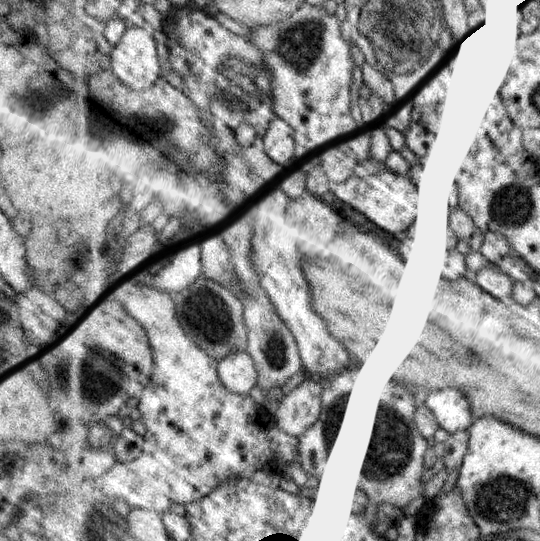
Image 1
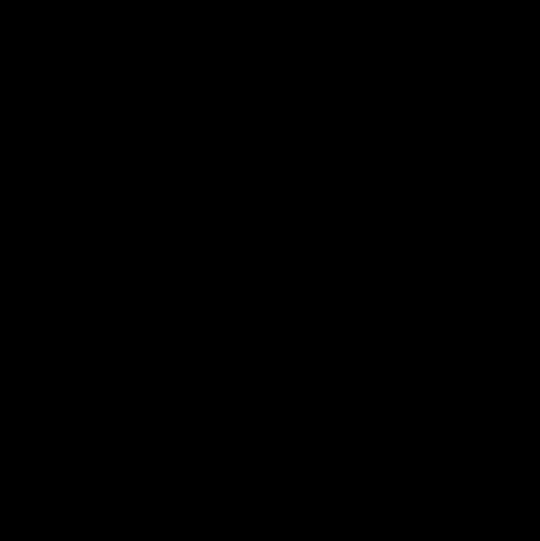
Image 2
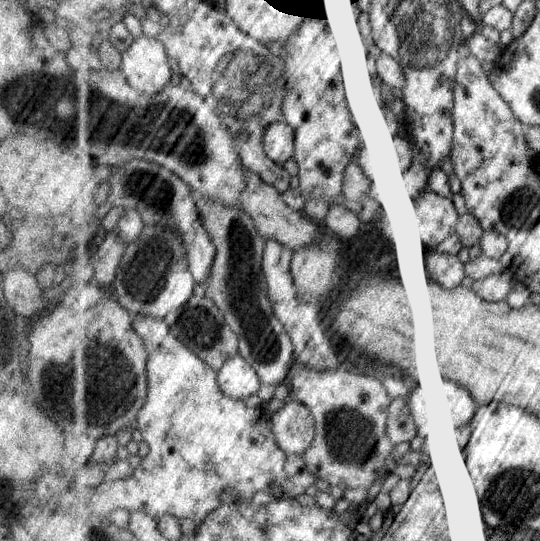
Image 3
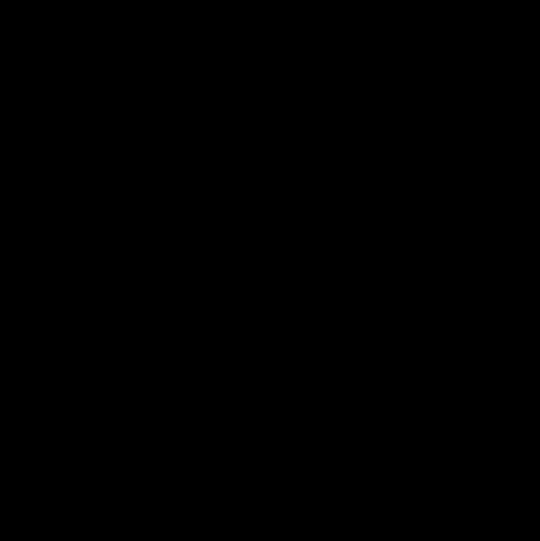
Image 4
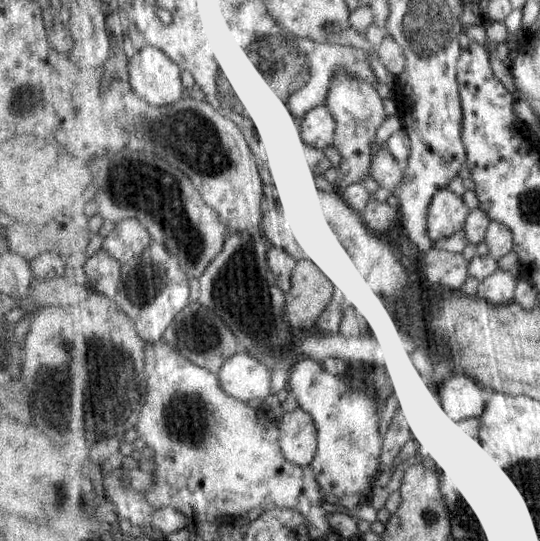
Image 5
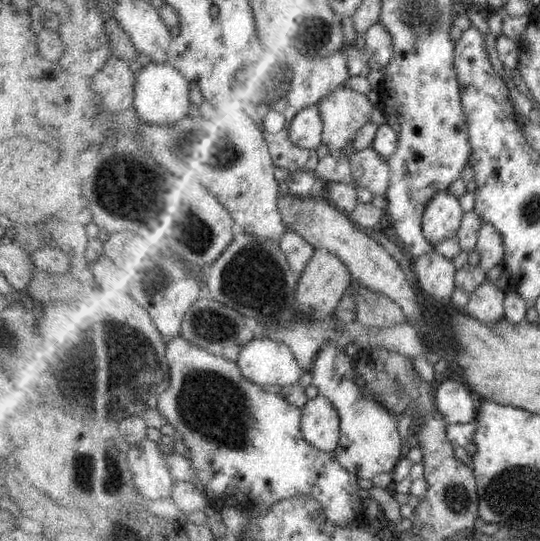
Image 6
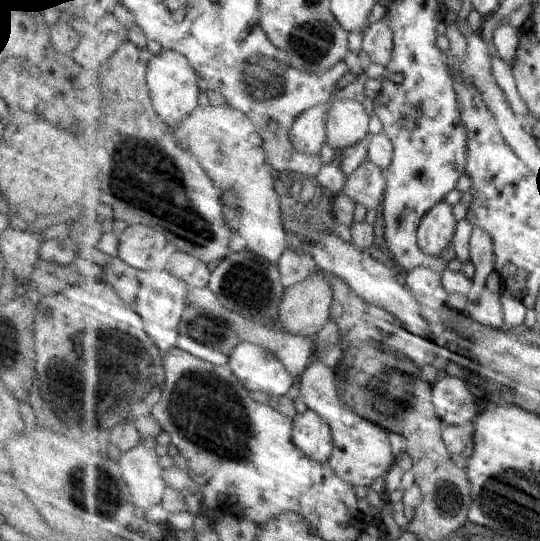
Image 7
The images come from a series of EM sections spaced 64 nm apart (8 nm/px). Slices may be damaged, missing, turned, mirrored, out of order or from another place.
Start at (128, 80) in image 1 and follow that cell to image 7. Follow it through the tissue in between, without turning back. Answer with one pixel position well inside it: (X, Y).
(173, 81)

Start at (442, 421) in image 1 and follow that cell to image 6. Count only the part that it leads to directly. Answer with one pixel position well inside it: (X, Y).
(454, 401)

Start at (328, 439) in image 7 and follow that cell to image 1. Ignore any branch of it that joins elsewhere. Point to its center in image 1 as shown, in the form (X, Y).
(298, 411)

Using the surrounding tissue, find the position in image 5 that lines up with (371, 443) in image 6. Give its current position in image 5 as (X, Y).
(347, 460)

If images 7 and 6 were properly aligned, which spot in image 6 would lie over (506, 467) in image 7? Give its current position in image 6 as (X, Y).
(514, 464)

